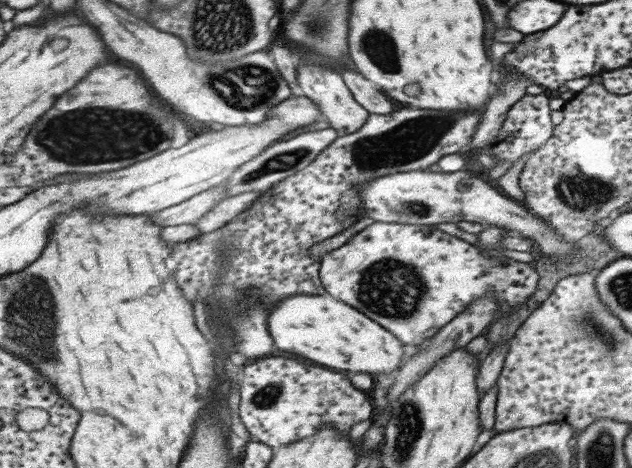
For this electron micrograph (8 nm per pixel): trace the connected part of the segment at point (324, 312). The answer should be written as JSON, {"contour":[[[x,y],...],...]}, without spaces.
{"contour":[[[301,294],[287,299],[271,315],[269,329],[273,329],[279,349],[313,359],[316,365],[359,371],[372,377],[377,373],[393,373],[403,365],[405,347],[400,339],[359,309],[331,295]]]}

